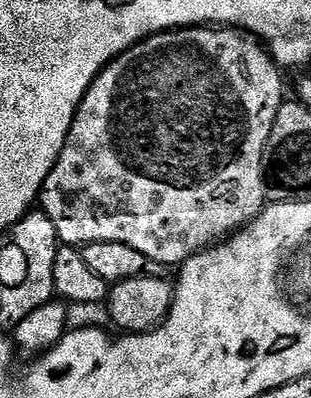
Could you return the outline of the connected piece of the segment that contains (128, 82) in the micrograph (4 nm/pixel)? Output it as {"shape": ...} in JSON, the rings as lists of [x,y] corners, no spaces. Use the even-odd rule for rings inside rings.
{"shape":[[[176,27],[174,31],[150,35],[121,53],[95,78],[93,85],[89,85],[81,105],[75,110],[73,125],[61,149],[61,157],[57,157],[57,165],[53,165],[39,193],[41,210],[47,214],[49,221],[53,221],[60,244],[82,248],[88,243],[124,243],[129,245],[129,249],[137,249],[137,253],[145,253],[151,262],[160,265],[168,263],[175,269],[198,251],[206,251],[240,227],[247,226],[260,215],[268,202],[267,182],[263,179],[263,154],[273,129],[273,121],[277,121],[277,109],[281,109],[285,102],[282,74],[284,72],[279,64],[271,58],[270,51],[260,40],[234,27]]]}

